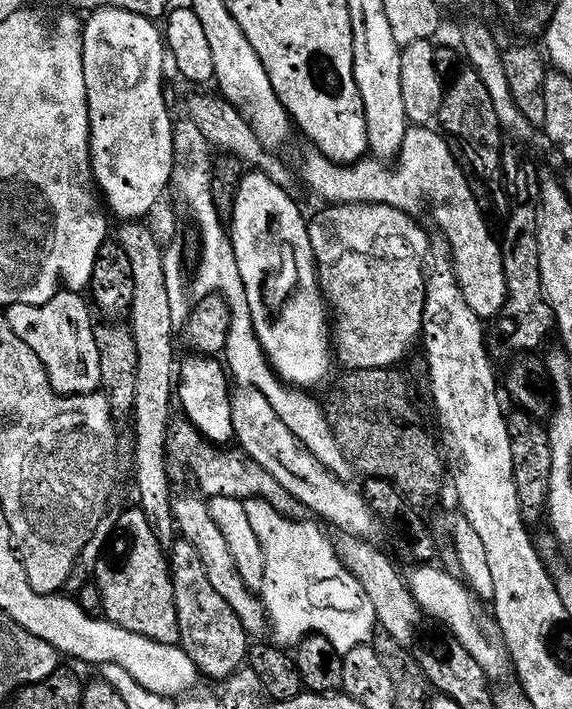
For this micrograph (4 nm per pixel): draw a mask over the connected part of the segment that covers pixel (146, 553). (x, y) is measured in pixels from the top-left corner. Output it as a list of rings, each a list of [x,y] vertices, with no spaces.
[[[146,524],[123,535],[124,552],[112,552],[106,562],[95,565],[100,596],[104,599],[103,615],[119,628],[142,634],[154,642],[179,645],[182,617],[176,608],[170,556],[160,545],[161,537]]]

